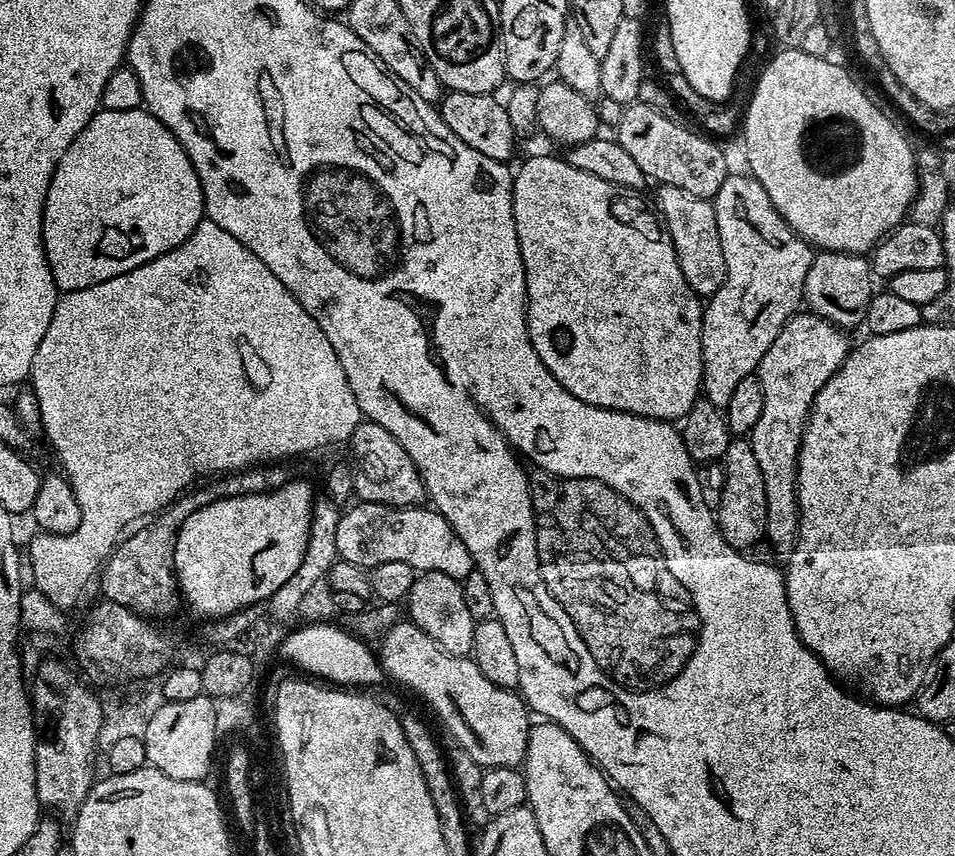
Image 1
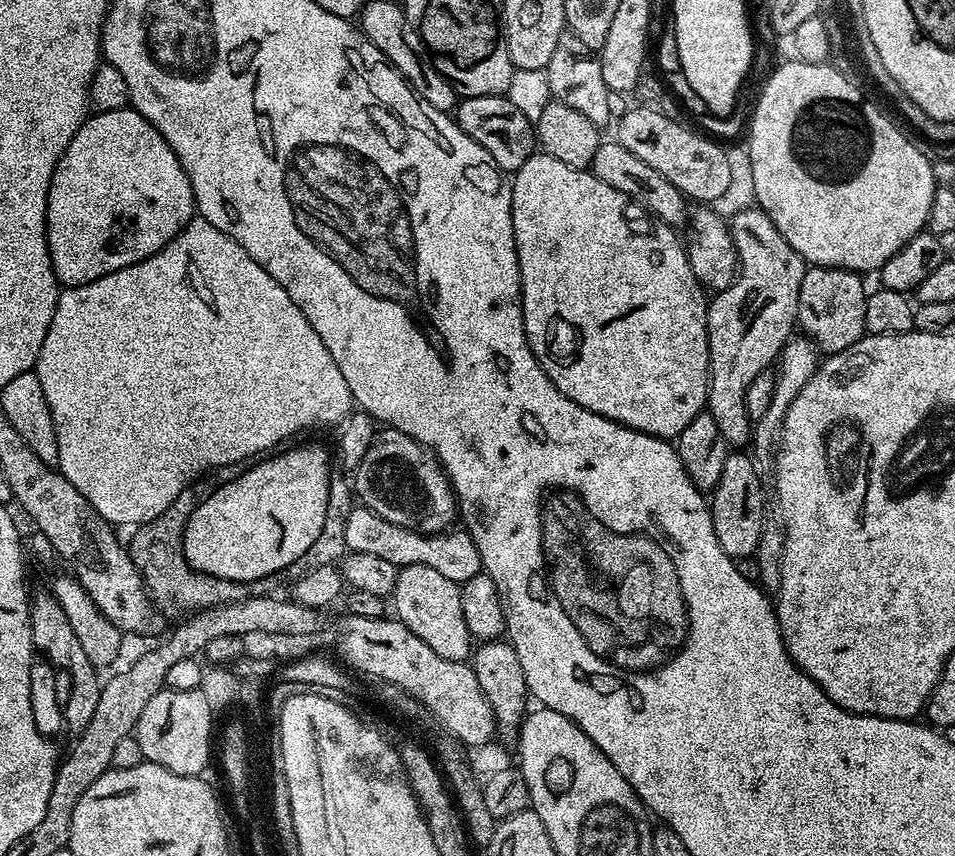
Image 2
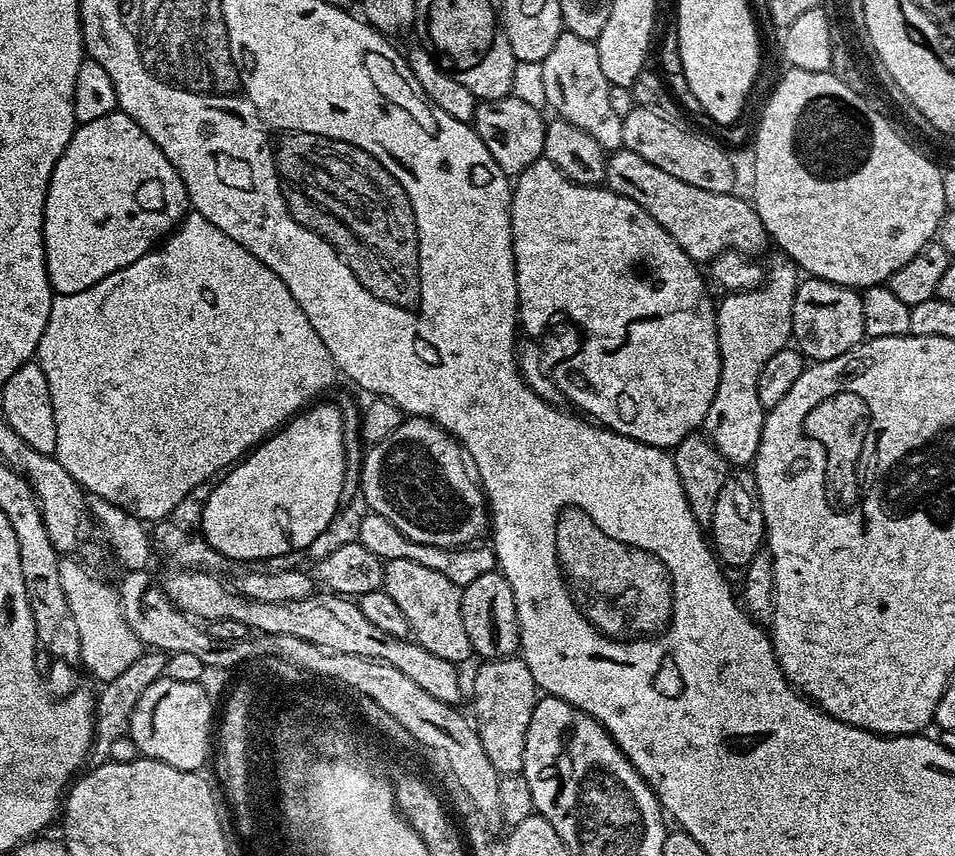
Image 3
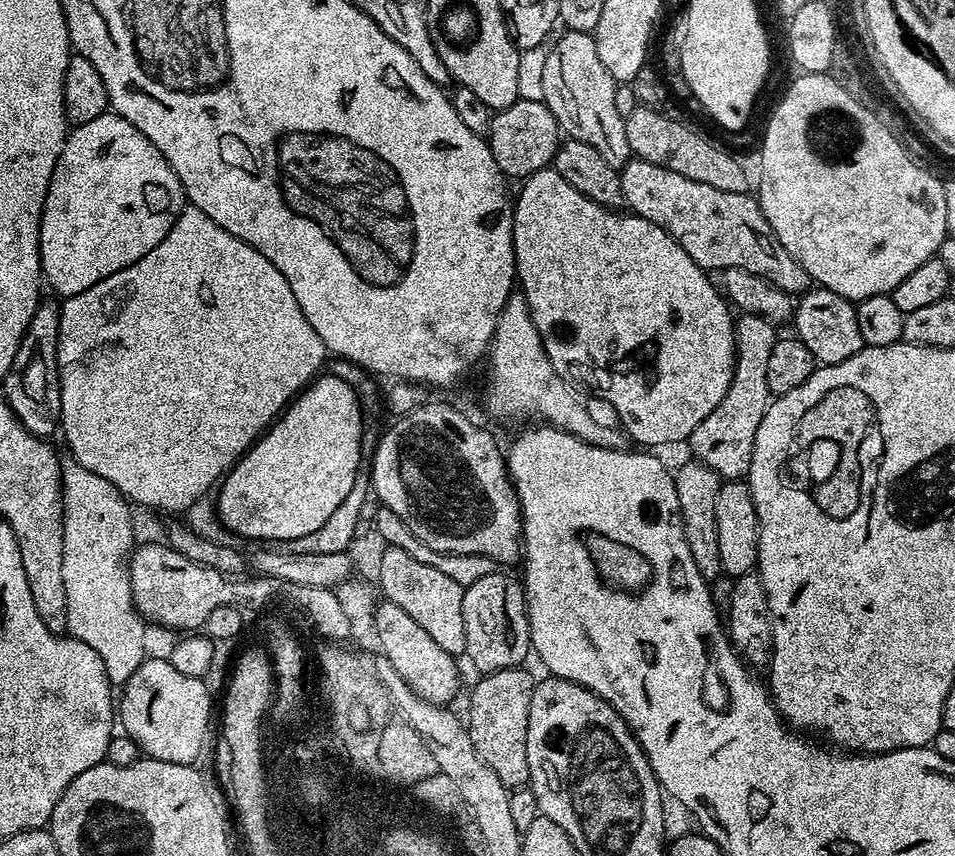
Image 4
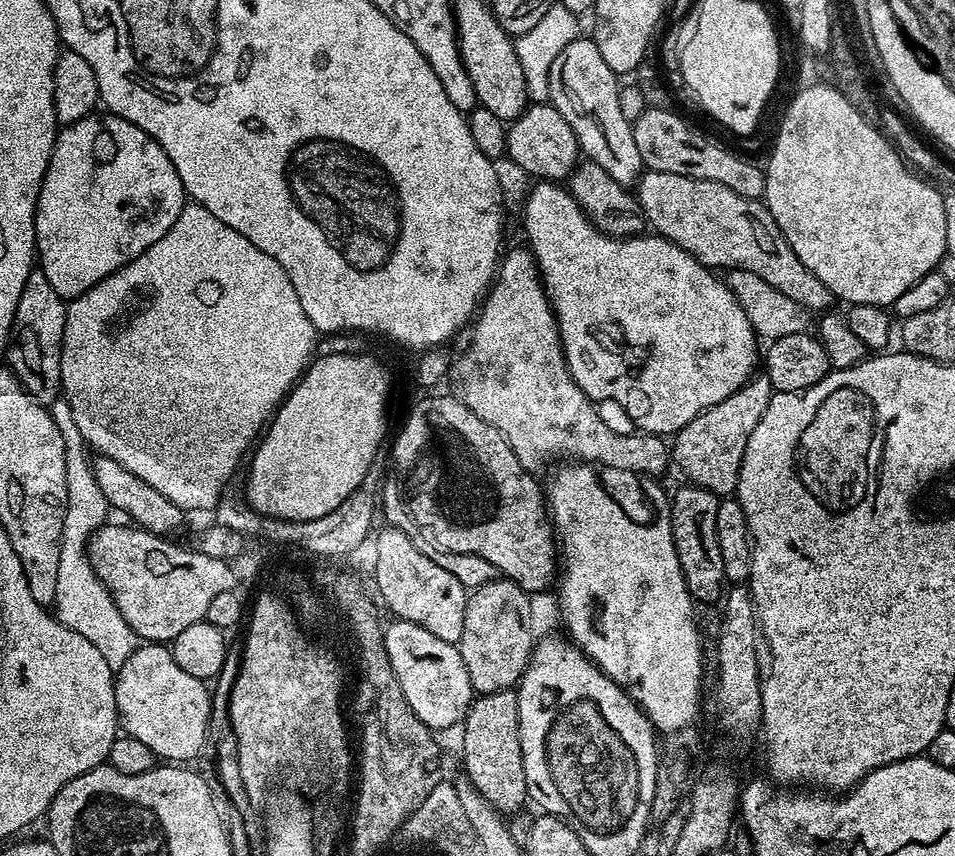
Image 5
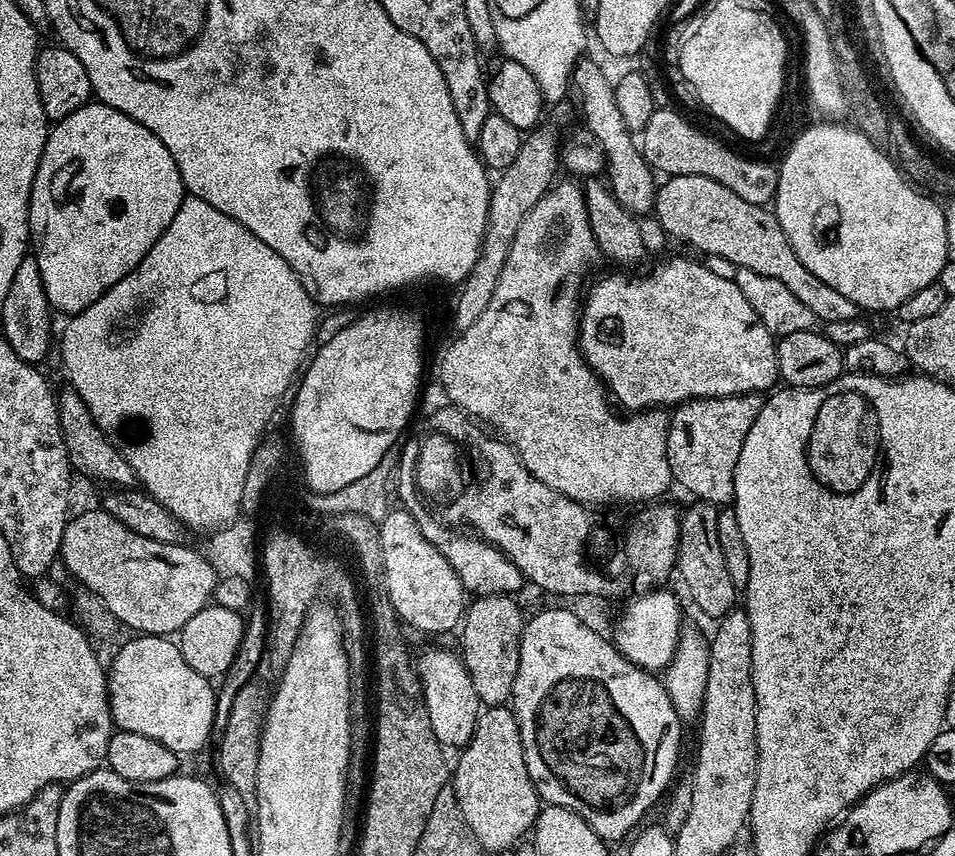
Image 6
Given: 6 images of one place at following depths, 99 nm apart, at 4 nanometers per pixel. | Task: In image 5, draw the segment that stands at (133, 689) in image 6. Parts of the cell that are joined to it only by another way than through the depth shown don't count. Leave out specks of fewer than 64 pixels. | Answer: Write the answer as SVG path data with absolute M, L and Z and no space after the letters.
M144 642L136 647L134 654L114 676L116 685L116 714L123 731L138 738L138 742L150 746L157 758L164 762L192 762L196 755L204 752L204 741L207 738L208 720L211 718L212 697L205 681L186 674L178 662L174 662L171 647L160 642Z

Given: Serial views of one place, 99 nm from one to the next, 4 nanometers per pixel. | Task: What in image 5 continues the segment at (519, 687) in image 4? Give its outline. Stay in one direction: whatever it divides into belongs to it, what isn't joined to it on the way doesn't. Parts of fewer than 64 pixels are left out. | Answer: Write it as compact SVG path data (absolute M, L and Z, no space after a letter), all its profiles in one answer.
M495 692L485 696L477 695L468 708L468 714L462 721L464 728L464 770L466 779L478 789L482 798L490 802L490 806L501 814L519 812L528 800L526 786L526 770L522 766L522 746L520 745L520 731L518 730L518 702L516 692Z

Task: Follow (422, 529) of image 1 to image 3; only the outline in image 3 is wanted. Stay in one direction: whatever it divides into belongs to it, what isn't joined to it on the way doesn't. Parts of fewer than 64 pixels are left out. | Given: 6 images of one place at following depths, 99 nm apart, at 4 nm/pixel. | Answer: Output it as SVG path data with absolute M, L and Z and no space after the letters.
M369 511L362 522L358 543L366 546L366 550L370 550L385 562L406 558L410 562L419 562L421 566L430 566L430 570L438 570L438 574L446 574L446 578L450 578L450 582L454 582L461 590L470 582L474 582L474 578L482 578L482 574L497 571L496 551L487 543L476 542L459 550L419 544L403 536L392 523L374 511Z

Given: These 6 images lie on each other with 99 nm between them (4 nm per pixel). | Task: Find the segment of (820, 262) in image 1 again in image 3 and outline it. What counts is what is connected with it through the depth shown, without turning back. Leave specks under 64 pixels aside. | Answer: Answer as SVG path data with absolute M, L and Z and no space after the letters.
M815 278L797 283L792 303L792 340L809 361L838 358L864 339L862 298L857 289Z

